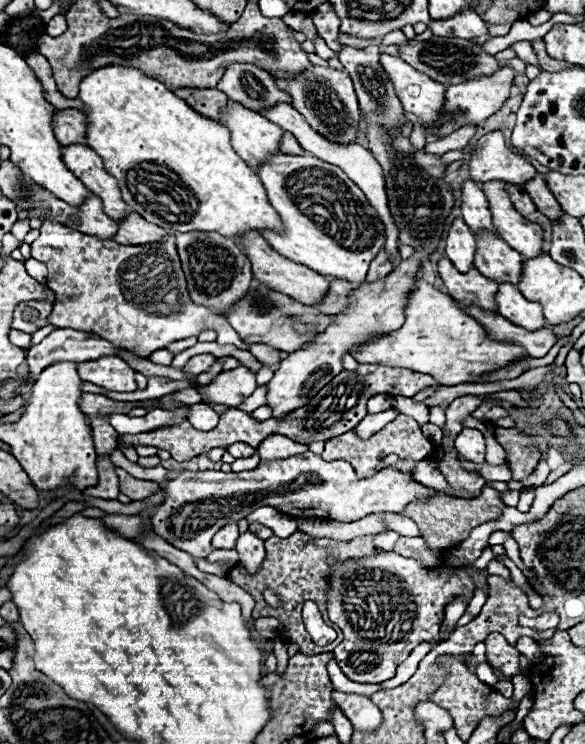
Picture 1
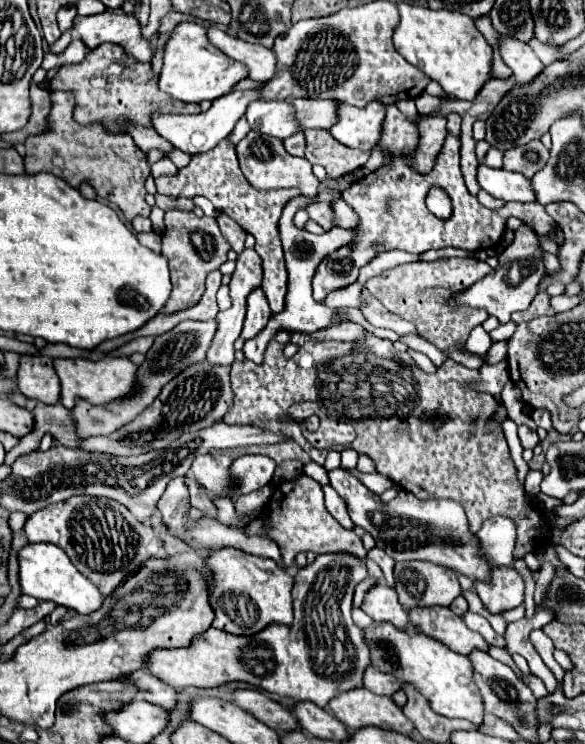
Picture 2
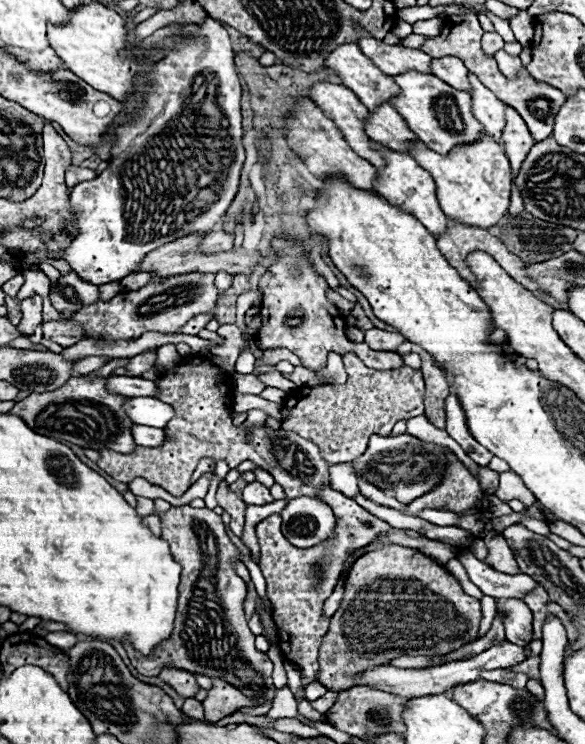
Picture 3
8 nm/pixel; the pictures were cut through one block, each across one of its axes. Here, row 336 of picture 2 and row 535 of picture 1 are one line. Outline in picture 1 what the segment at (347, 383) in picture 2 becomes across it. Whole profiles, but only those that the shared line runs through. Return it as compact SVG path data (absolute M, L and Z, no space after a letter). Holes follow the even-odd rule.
M294 532L292 536L288 538L278 538L278 536L270 536L266 542L266 560L260 568L258 574L248 574L244 572L242 568L232 568L228 572L228 578L232 582L236 582L240 588L248 590L254 598L256 598L256 606L254 606L254 612L252 616L254 618L266 618L266 616L274 616L280 620L280 636L288 638L292 644L300 644L300 652L306 654L306 656L314 656L314 654L320 654L320 652L332 652L340 642L342 642L342 636L338 634L338 638L328 644L328 646L316 646L310 638L310 634L306 632L304 628L304 620L302 620L302 604L306 600L314 600L326 620L326 624L330 624L332 628L336 628L328 616L326 616L326 610L328 610L328 596L326 596L326 588L328 588L328 578L330 578L330 568L336 560L348 560L348 558L366 558L366 556L372 556L372 554L378 554L378 548L374 546L374 536L358 536L354 540L348 540L348 542L336 542L336 540L330 540L330 538L316 538L316 536L310 536L310 534L304 534L304 532ZM266 588L272 588L276 590L276 594L280 596L282 600L282 608L268 608L264 598L262 598L262 592Z

